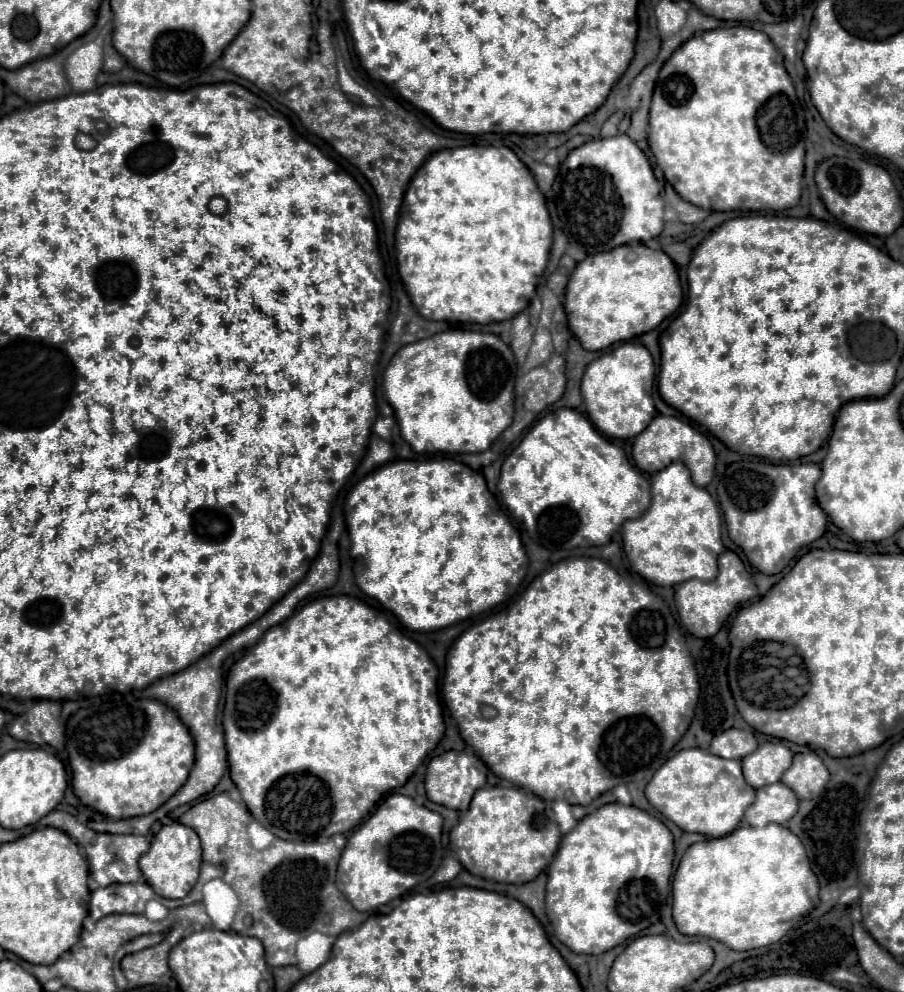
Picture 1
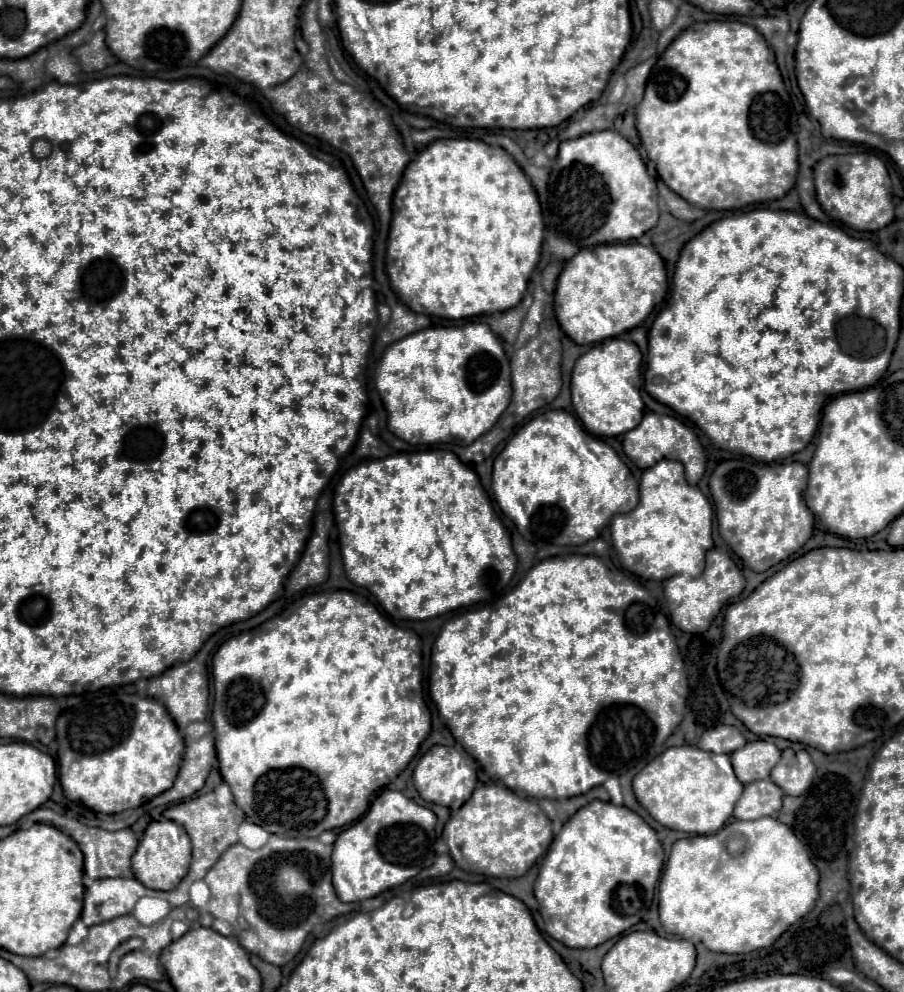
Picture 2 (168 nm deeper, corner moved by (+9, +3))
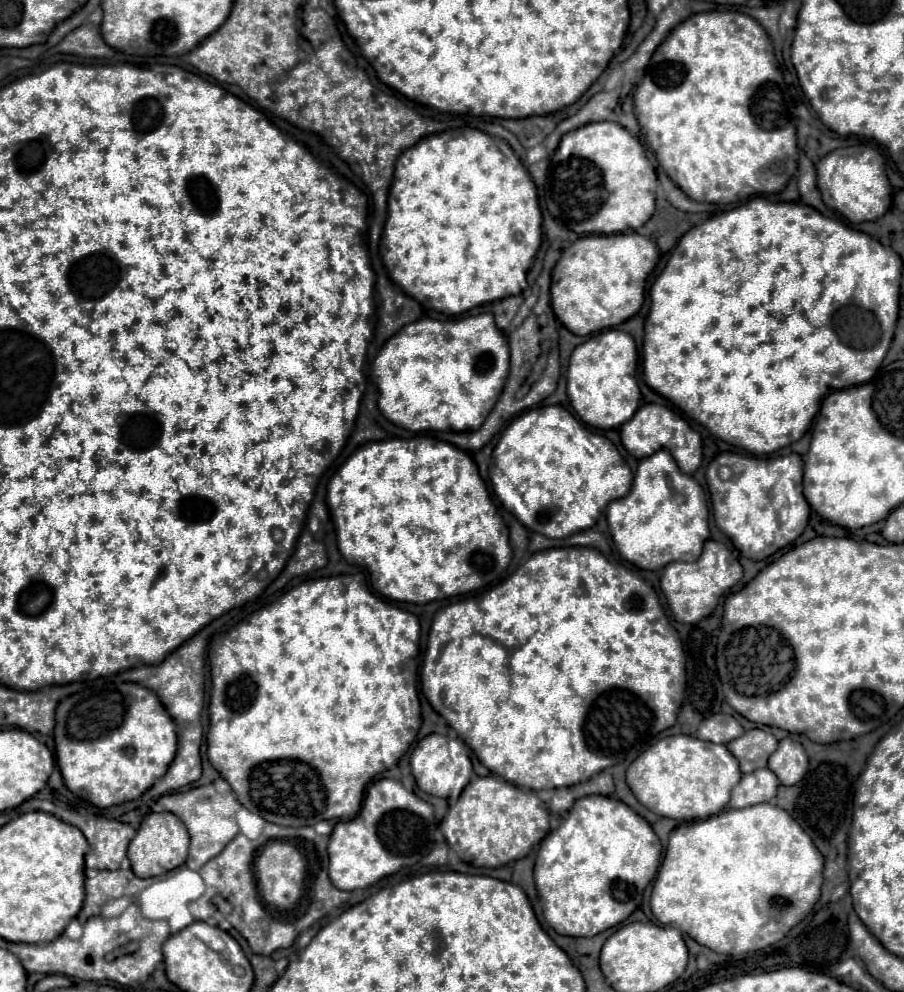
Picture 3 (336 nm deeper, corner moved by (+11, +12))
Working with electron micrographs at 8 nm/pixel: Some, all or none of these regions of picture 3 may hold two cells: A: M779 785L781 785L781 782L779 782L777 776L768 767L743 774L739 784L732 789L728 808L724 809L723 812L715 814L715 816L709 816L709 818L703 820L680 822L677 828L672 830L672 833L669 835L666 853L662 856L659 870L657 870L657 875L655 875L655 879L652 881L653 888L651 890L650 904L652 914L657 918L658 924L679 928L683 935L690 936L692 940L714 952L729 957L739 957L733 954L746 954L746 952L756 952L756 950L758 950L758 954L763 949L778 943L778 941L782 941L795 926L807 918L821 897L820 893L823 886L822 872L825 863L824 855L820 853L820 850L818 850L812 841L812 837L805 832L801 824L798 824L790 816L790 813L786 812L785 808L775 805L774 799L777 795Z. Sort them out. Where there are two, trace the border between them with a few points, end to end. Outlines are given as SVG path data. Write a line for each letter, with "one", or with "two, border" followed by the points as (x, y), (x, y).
A: two, border (773, 802), (766, 801), (740, 808), (728, 808)

